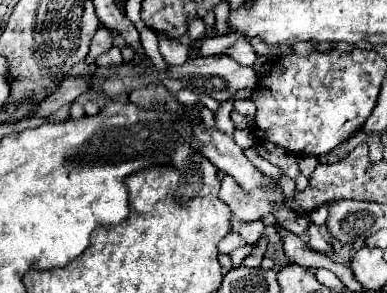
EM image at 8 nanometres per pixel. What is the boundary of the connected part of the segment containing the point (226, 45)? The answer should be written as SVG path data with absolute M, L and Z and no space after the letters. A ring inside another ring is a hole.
M240 33L205 37L200 40L200 55L226 54L243 66L253 67L257 56L248 39Z

